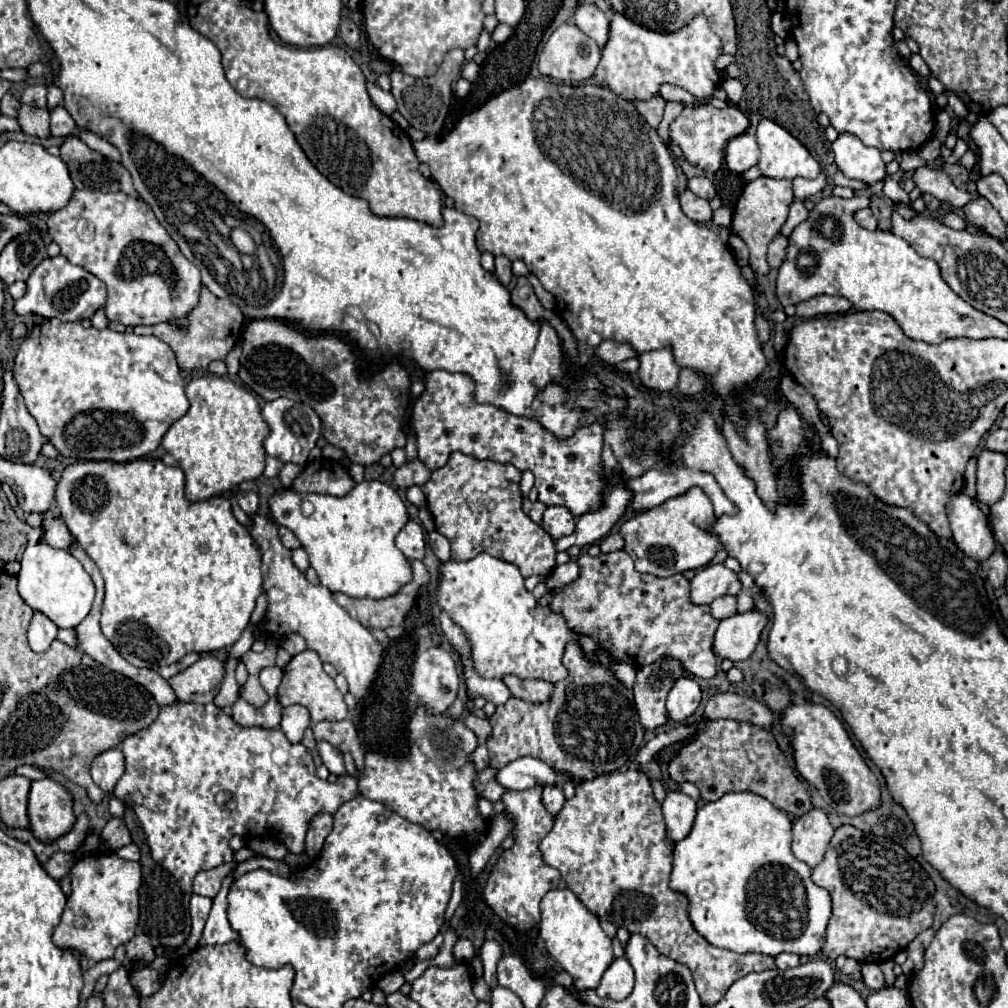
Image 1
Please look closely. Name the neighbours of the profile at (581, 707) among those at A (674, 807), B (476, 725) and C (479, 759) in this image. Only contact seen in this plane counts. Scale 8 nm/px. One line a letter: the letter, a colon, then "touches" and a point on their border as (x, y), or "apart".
A: apart
B: touches (490, 734)
C: touches (488, 752)

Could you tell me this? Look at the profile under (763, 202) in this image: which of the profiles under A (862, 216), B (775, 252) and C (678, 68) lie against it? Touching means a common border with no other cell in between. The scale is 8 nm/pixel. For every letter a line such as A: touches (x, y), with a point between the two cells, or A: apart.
A: apart
B: touches (766, 252)
C: apart

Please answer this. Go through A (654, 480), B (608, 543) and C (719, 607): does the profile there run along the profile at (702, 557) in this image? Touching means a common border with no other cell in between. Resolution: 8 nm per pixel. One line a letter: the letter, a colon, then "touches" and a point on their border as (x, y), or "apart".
A: touches (684, 494)
B: touches (623, 539)
C: apart

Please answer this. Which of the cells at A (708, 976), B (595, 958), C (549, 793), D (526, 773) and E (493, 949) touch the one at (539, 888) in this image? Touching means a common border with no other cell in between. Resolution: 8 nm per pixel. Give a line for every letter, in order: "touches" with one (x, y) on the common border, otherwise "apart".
A: touches (543, 859)
B: touches (540, 902)
C: touches (543, 803)
D: touches (524, 788)
E: apart

